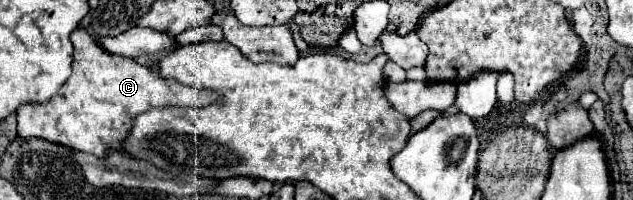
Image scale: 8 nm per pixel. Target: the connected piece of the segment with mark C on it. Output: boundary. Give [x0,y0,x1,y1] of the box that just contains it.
[17,27,217,157]

